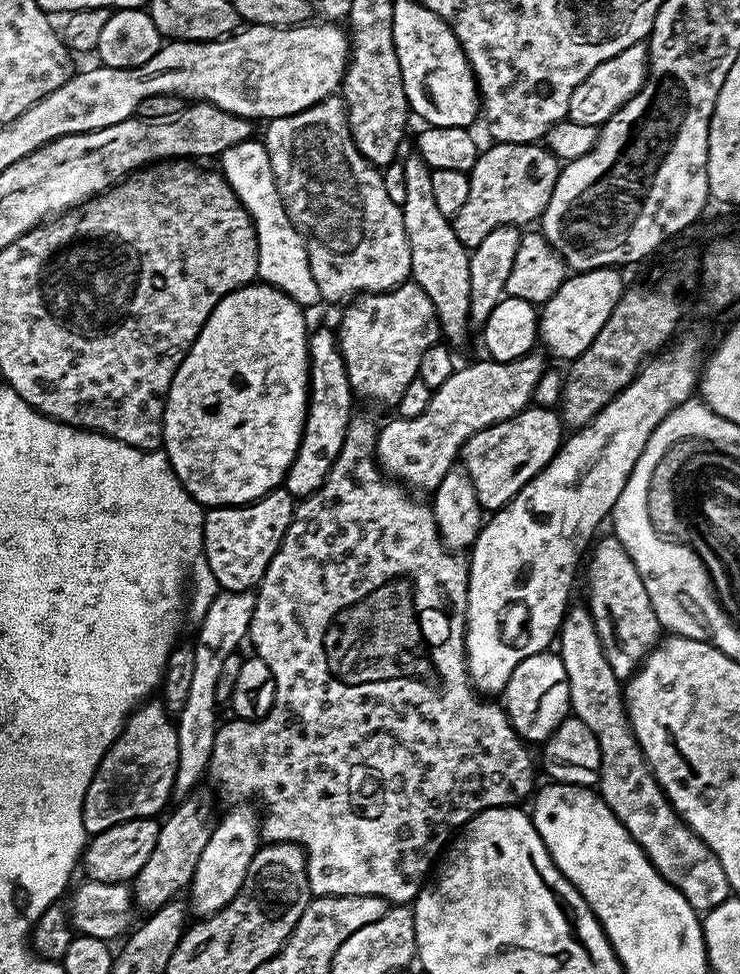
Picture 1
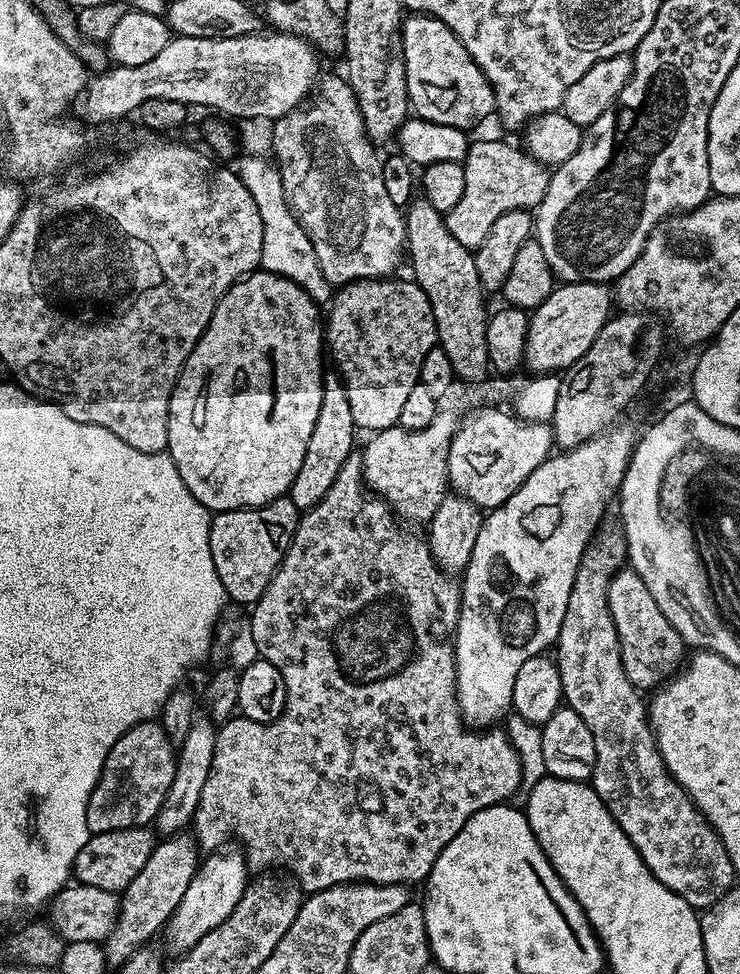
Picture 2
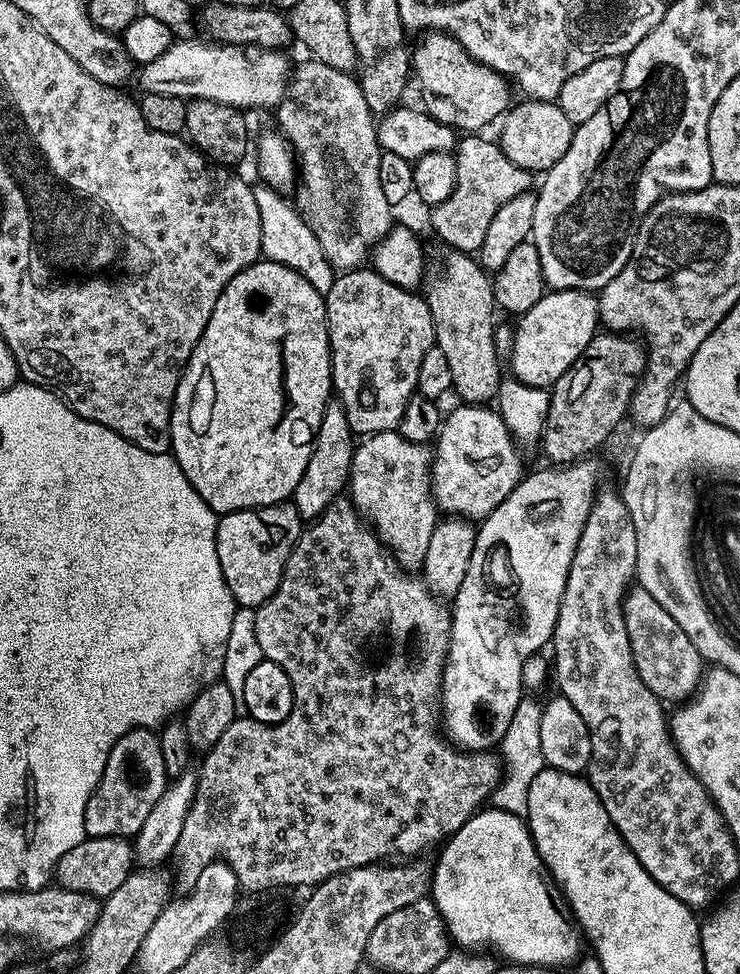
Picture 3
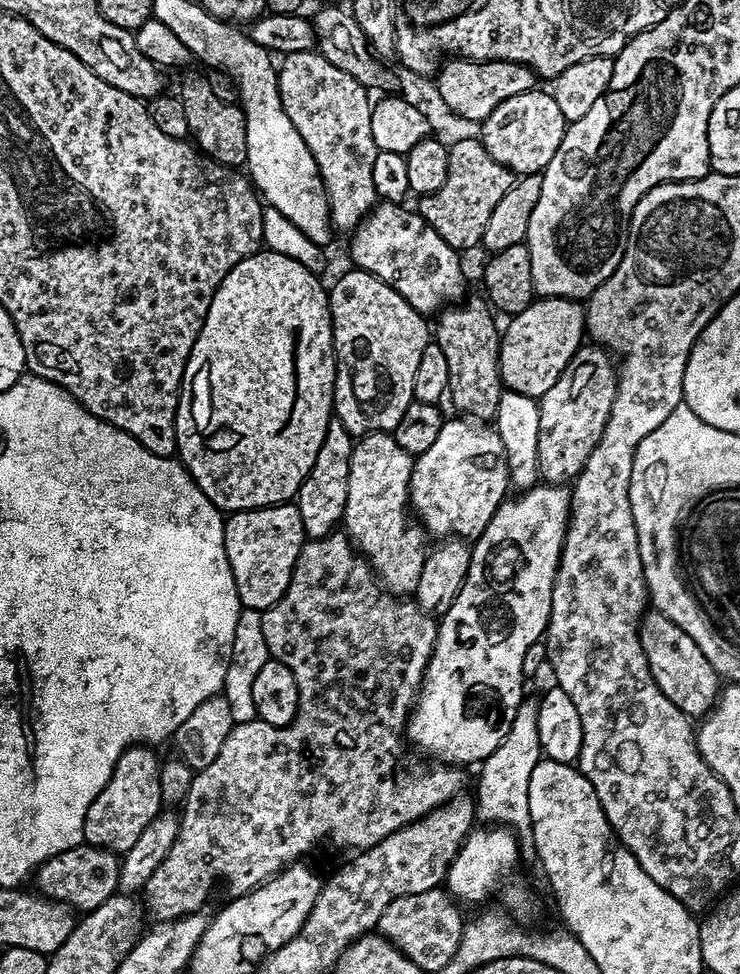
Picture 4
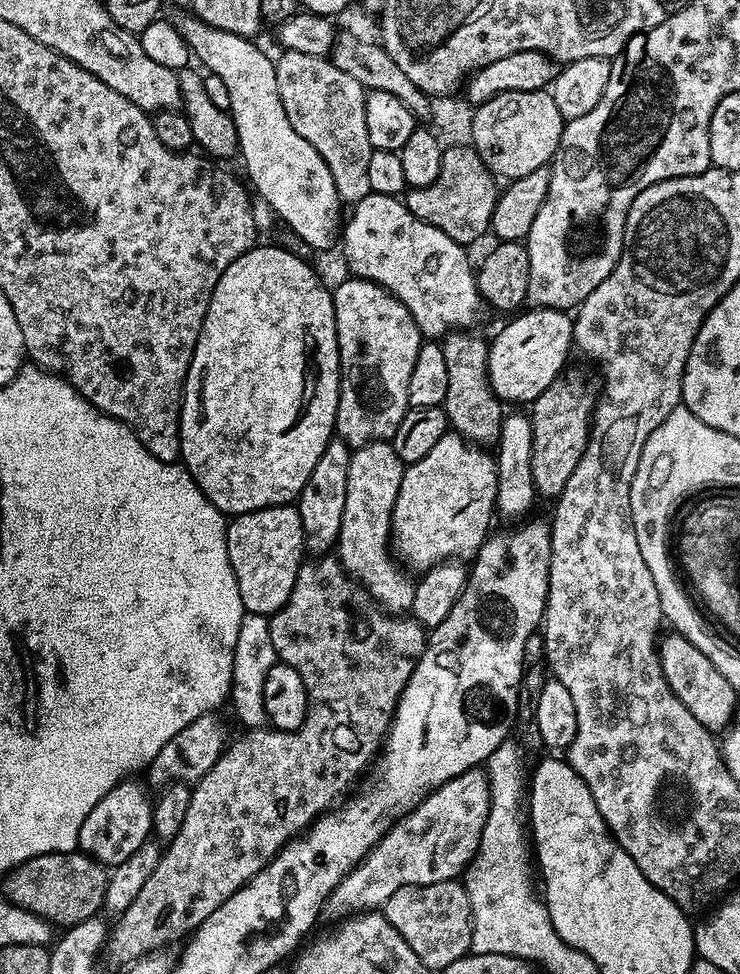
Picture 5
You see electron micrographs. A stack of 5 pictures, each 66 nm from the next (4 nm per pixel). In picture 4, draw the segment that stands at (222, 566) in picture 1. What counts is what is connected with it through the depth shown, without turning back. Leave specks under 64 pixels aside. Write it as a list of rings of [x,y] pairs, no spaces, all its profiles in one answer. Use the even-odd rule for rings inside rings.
[[[292,502],[271,504],[269,508],[247,508],[244,512],[233,512],[225,519],[226,558],[230,562],[230,570],[234,574],[234,582],[238,586],[238,598],[244,608],[263,610],[274,606],[274,602],[278,602],[278,598],[282,598],[282,594],[286,594],[286,586],[290,586],[290,578],[294,574],[298,554],[305,542],[302,514]]]

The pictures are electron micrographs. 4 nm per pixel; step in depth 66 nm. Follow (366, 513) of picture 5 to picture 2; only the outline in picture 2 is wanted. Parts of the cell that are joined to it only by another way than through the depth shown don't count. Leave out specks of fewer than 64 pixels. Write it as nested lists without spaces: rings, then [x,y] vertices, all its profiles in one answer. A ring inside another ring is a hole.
[[[441,407],[435,414],[430,426],[422,430],[406,430],[402,427],[384,428],[371,437],[365,448],[362,448],[364,457],[364,482],[376,493],[380,499],[388,503],[389,508],[401,521],[413,520],[420,526],[427,525],[434,518],[438,506],[442,506],[446,493],[449,491],[448,482],[448,455],[450,442],[460,428],[462,416],[452,408]]]

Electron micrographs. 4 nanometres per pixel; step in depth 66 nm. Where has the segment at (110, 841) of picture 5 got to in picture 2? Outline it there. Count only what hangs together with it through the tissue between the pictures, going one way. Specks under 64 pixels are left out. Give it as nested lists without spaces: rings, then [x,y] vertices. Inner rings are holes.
[[[144,720],[140,724],[135,724],[129,732],[122,734],[122,738],[118,738],[118,742],[114,742],[110,754],[106,754],[100,780],[90,794],[90,802],[86,806],[86,826],[89,833],[109,832],[123,828],[143,828],[151,825],[166,798],[166,790],[170,790],[170,782],[174,782],[175,769],[174,745],[169,742],[162,725],[156,720]]]

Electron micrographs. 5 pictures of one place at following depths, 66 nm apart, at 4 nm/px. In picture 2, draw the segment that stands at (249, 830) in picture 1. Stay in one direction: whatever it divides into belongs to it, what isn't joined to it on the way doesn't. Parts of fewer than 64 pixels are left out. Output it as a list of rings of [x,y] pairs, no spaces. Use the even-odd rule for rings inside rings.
[[[225,846],[207,853],[201,859],[190,886],[186,886],[186,894],[182,894],[178,910],[174,910],[162,929],[162,937],[172,954],[189,952],[199,940],[210,934],[210,930],[214,930],[214,926],[222,926],[222,922],[234,914],[234,906],[238,906],[242,894],[248,888],[249,879],[248,861],[239,847]]]

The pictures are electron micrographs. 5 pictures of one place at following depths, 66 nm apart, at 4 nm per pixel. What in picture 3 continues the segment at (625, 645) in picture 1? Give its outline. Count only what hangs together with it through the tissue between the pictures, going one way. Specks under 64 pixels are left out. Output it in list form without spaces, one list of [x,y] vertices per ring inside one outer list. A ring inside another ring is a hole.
[[[633,586],[625,594],[624,621],[638,678],[646,682],[650,694],[657,696],[661,702],[687,701],[699,689],[706,662],[702,654],[698,654],[694,642],[690,642],[686,630],[682,630],[682,626],[678,626],[666,610],[662,610],[661,604],[643,586]]]

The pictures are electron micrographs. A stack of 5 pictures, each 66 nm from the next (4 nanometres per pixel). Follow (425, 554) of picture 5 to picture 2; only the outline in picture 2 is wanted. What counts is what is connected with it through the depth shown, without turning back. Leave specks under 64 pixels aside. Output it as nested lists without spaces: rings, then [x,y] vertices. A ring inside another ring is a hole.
[[[484,406],[481,412],[461,423],[450,442],[448,455],[451,491],[457,496],[465,496],[482,510],[491,510],[506,502],[506,498],[538,470],[541,462],[548,459],[554,448],[552,429],[548,424],[521,420],[511,411],[492,407],[496,406]]]

